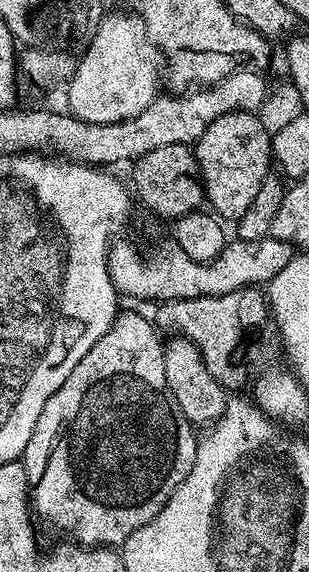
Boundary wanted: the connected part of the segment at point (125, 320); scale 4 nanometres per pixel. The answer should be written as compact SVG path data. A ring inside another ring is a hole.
M123 310L118 314L108 333L68 373L68 381L44 401L20 460L26 471L33 514L84 547L117 548L125 543L136 529L148 525L164 509L170 492L192 473L196 461L195 428L180 413L176 397L166 389L164 343L158 340L155 324L150 323L138 311Z

